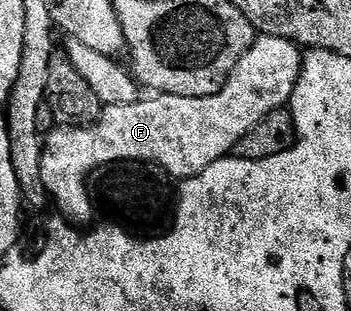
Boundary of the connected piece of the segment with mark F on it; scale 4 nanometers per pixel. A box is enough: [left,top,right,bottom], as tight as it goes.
[41,35,304,226]

